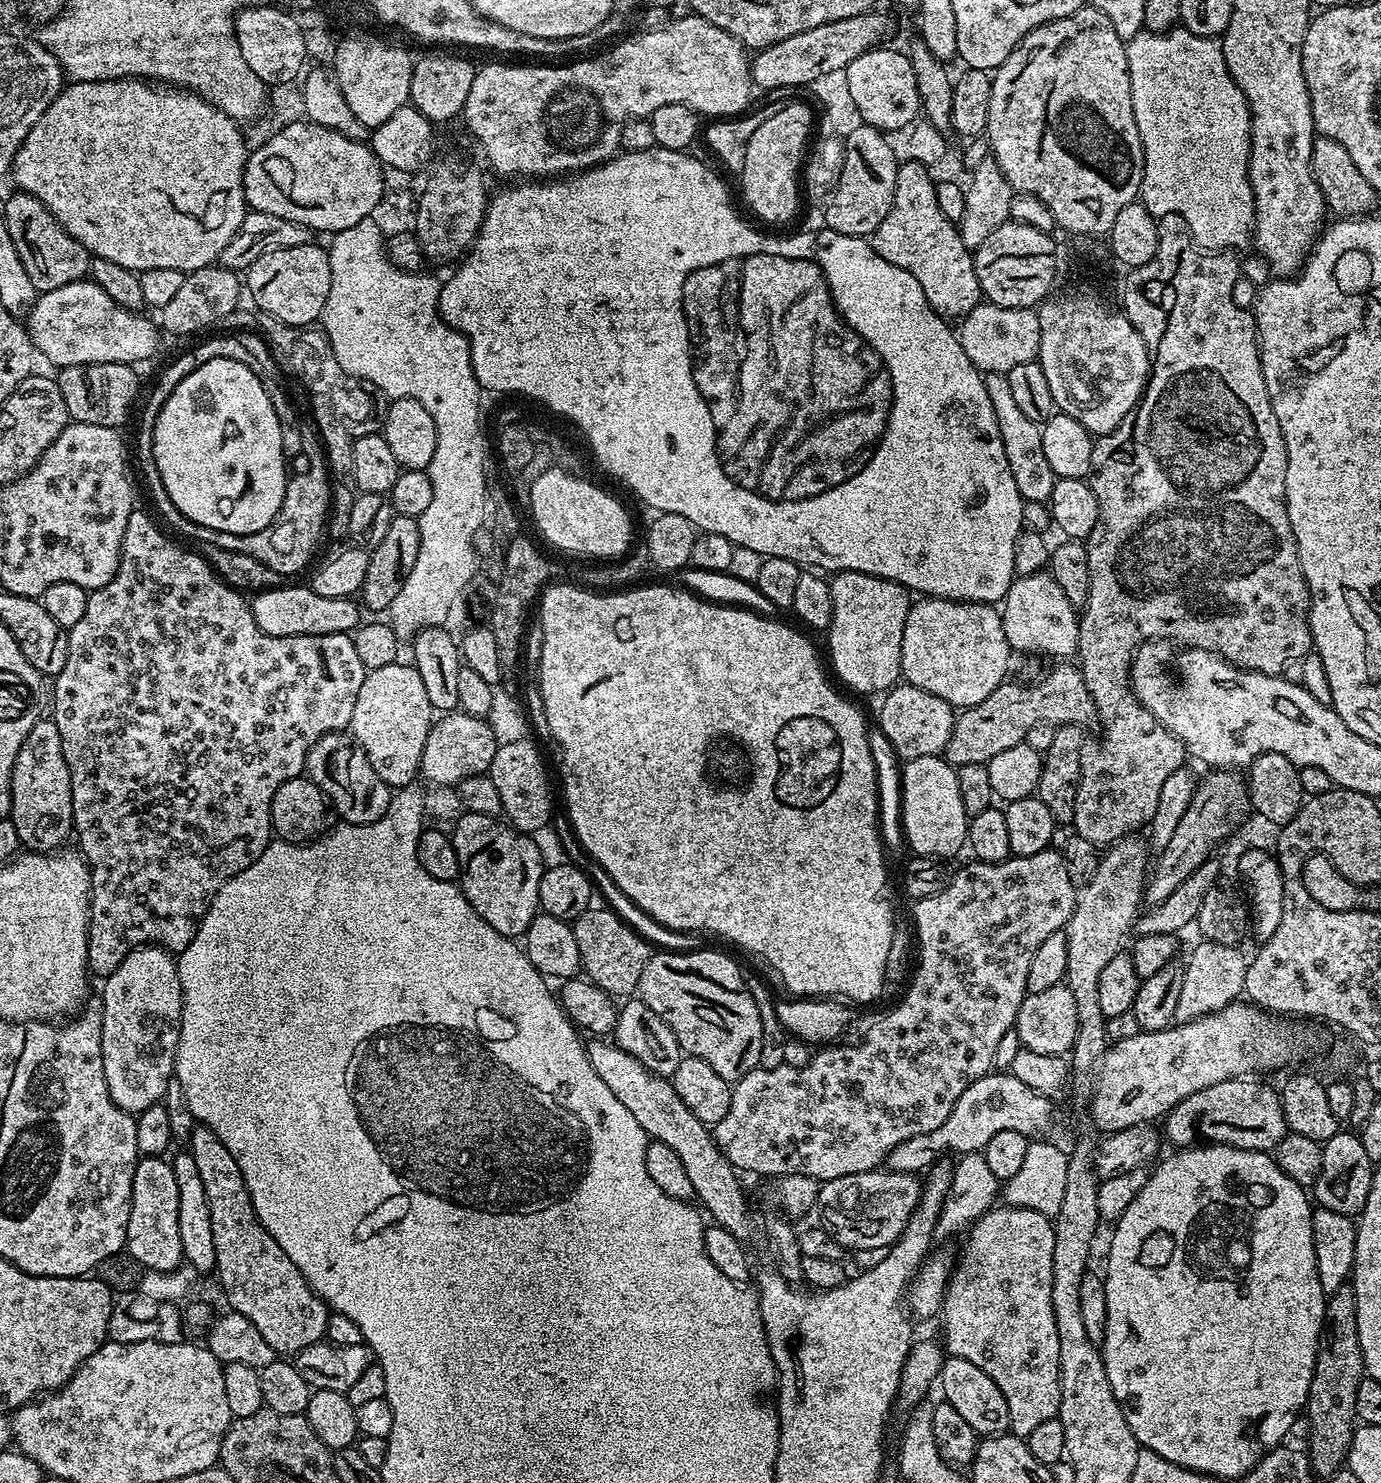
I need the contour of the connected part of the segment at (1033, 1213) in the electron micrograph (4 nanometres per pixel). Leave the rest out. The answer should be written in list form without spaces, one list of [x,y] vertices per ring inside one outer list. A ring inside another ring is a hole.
[[[1001,1207],[989,1208],[967,1233],[968,1248],[980,1252],[980,1261],[964,1256],[951,1273],[942,1301],[942,1344],[951,1355],[974,1362],[978,1370],[986,1370],[994,1378],[994,1386],[1002,1390],[1002,1398],[1010,1406],[1011,1435],[1026,1438],[1042,1422],[1050,1422],[1060,1415],[1058,1326],[1054,1326],[1054,1306],[1050,1302],[1054,1282],[1054,1223],[1047,1213],[1036,1209]]]

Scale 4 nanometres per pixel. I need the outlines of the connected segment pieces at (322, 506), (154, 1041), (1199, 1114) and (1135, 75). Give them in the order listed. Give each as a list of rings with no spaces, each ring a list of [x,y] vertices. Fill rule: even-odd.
[[[319,447],[316,448],[310,449],[304,456],[308,465],[301,472],[293,471],[289,475],[282,506],[270,522],[270,526],[245,536],[235,536],[209,528],[196,528],[194,534],[200,542],[222,546],[226,550],[238,550],[242,554],[250,554],[258,558],[258,562],[266,562],[270,570],[278,570],[282,578],[288,578],[295,572],[302,571],[311,562],[312,555],[320,544],[320,535],[322,537],[325,535],[332,502],[333,485],[328,484],[330,469],[326,463],[325,453]]]
[[[159,946],[134,948],[103,981],[102,1015],[108,1021],[102,1042],[103,1074],[115,1104],[133,1114],[161,1103],[175,1073],[177,1039],[164,1040],[168,1036],[164,1020],[179,1021],[182,998],[173,992],[176,980],[173,961],[160,961],[163,956],[165,949]],[[112,1020],[128,1021],[112,1025]]]
[[[1237,1078],[1218,1082],[1214,1086],[1206,1086],[1206,1090],[1198,1090],[1198,1094],[1190,1094],[1182,1102],[1178,1102],[1169,1109],[1167,1116],[1163,1117],[1162,1136],[1177,1149],[1195,1145],[1197,1142],[1211,1142],[1214,1144],[1229,1144],[1242,1150],[1254,1150],[1255,1152],[1271,1153],[1282,1142],[1282,1138],[1288,1135],[1286,1118],[1282,1114],[1282,1102],[1279,1091],[1268,1084],[1263,1084],[1260,1078]]]
[[[1182,26],[1172,28],[1169,32],[1149,32],[1141,30],[1136,37],[1126,44],[1128,50],[1128,69],[1130,70],[1130,86],[1132,87],[1132,105],[1134,106],[1134,122],[1138,126],[1138,134],[1142,138],[1144,151],[1144,173],[1140,187],[1139,203],[1150,210],[1157,218],[1166,214],[1178,214],[1186,222],[1193,240],[1204,250],[1232,250],[1235,244],[1249,243],[1252,226],[1256,222],[1254,210],[1254,194],[1248,177],[1248,155],[1252,149],[1252,111],[1244,97],[1244,91],[1234,82],[1230,70],[1226,66],[1224,45],[1219,39],[1210,36],[1199,36]]]

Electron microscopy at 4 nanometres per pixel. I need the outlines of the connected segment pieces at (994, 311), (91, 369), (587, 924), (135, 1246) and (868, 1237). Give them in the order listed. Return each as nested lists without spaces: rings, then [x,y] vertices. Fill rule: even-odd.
[[[981,302],[958,324],[958,339],[966,358],[981,373],[1006,374],[1022,362],[1036,360],[1040,354],[1040,318],[1030,308],[1003,308],[997,304]]]
[[[114,362],[83,364],[59,369],[54,379],[58,390],[62,390],[62,399],[66,401],[69,417],[75,423],[120,430],[132,412],[132,403],[135,402],[136,395],[138,395],[137,400],[141,395],[140,380],[136,377],[136,370],[131,364]]]
[[[589,906],[572,924],[574,942],[578,942],[583,975],[613,998],[628,998],[640,987],[642,970],[654,955],[653,949],[628,924],[623,924],[608,908]]]
[[[163,1155],[137,1159],[132,1183],[130,1222],[126,1226],[127,1255],[135,1258],[141,1269],[150,1272],[174,1272],[185,1263],[182,1233],[178,1230],[178,1178],[174,1178],[171,1163]]]
[[[889,1170],[846,1174],[842,1178],[825,1180],[818,1188],[819,1227],[824,1228],[826,1234],[830,1234],[830,1238],[834,1238],[834,1242],[841,1244],[845,1250],[867,1250],[872,1246],[889,1247],[904,1232],[906,1222],[920,1197],[921,1187],[921,1181],[913,1173]]]

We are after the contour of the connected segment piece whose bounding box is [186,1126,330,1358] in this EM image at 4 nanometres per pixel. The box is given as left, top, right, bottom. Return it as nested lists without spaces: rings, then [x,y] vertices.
[[[203,1126],[193,1127],[192,1136],[186,1141],[186,1148],[187,1151],[192,1153],[194,1163],[198,1166],[198,1174],[202,1174],[202,1187],[206,1190],[206,1198],[210,1202],[210,1227],[214,1230],[214,1250],[216,1251],[216,1266],[214,1272],[215,1275],[220,1275],[220,1288],[224,1291],[225,1298],[228,1299],[227,1307],[231,1309],[231,1311],[242,1314],[242,1318],[250,1318],[250,1322],[254,1322],[254,1327],[257,1328],[258,1334],[262,1334],[262,1338],[266,1338],[266,1346],[270,1346],[273,1353],[279,1354],[281,1357],[295,1357],[296,1353],[301,1352],[306,1346],[321,1343],[321,1341],[325,1339],[330,1309],[328,1305],[324,1303],[323,1298],[306,1282],[306,1278],[300,1273],[298,1266],[294,1266],[294,1262],[282,1250],[282,1246],[278,1246],[276,1239],[262,1226],[262,1222],[256,1216],[250,1194],[244,1185],[242,1170],[238,1170],[238,1162],[234,1162],[234,1158],[230,1158],[230,1150],[226,1150],[226,1146],[222,1146],[222,1142],[218,1138],[218,1134],[214,1134],[214,1130]]]

